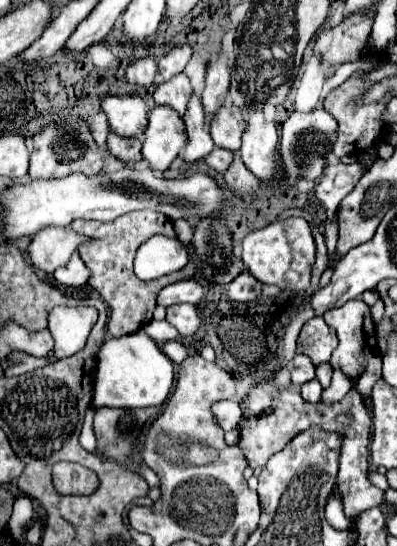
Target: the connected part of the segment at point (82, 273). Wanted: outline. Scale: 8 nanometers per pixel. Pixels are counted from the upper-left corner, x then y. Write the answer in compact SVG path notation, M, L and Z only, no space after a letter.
M73 253L73 257L69 259L67 265L55 269L53 273L55 281L59 285L67 285L67 287L79 287L79 285L85 285L87 279L89 279L89 269L85 267L85 263L81 261L79 253Z

